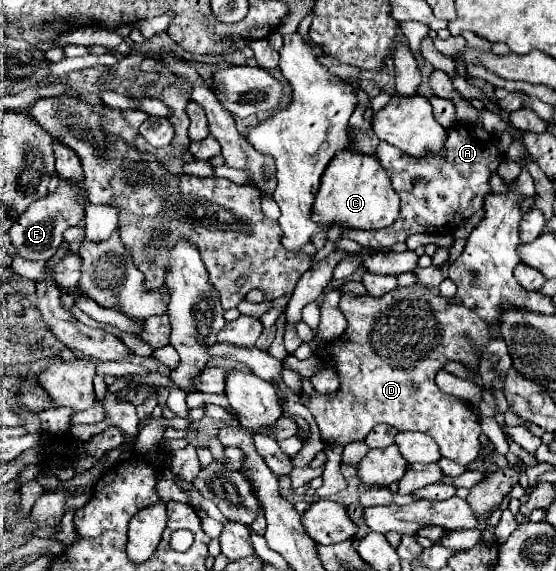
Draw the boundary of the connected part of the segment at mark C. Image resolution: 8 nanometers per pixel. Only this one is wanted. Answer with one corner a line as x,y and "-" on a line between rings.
342,150
324,170
320,190
312,204
312,220
318,224
340,226
344,230
380,230
390,226
400,214
398,194
388,184
386,170
376,156

